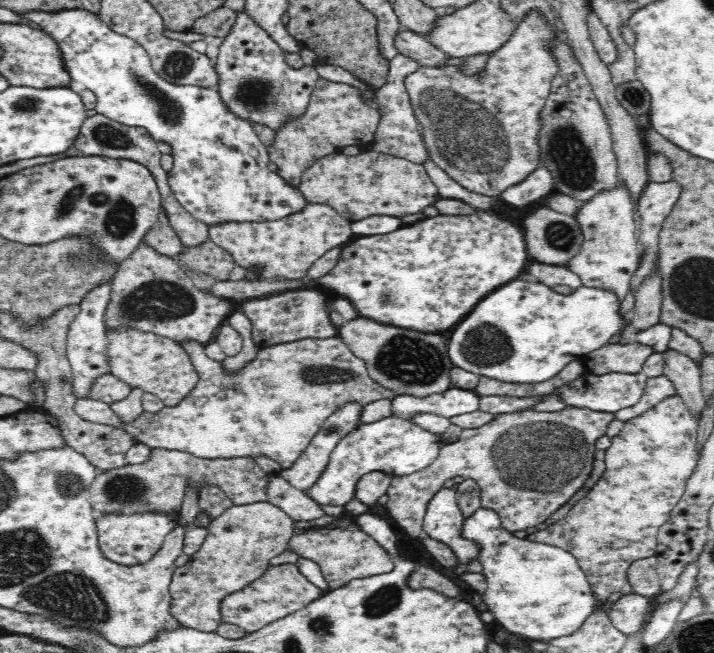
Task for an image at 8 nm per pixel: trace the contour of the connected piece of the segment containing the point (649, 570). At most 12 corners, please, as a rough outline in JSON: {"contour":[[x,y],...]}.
{"contour":[[655,556],[627,568],[633,592],[655,598],[662,593]]}

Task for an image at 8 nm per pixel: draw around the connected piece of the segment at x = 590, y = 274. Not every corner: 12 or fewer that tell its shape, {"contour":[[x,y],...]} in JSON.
{"contour":[[621,181],[575,214],[582,248],[566,265],[584,286],[630,290],[640,244]]}

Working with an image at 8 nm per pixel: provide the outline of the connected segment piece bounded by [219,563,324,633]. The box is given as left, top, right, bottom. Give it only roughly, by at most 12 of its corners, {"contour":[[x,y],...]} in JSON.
{"contour":[[295,564],[219,602],[223,622],[247,633],[302,610],[324,591]]}

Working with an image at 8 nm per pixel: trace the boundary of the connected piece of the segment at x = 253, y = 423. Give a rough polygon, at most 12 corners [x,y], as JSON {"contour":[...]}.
{"contour":[[339,336],[259,349],[236,375],[199,382],[123,424],[151,450],[288,470],[342,404],[392,400]]}

